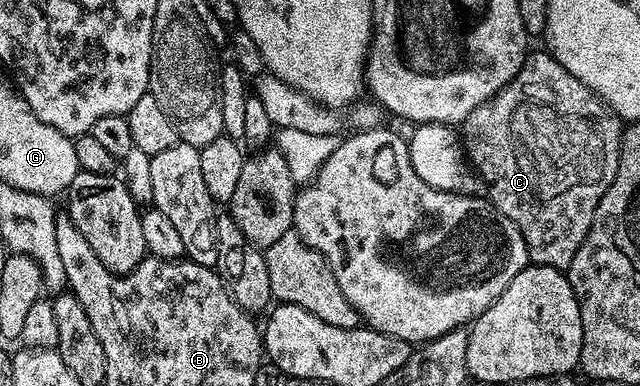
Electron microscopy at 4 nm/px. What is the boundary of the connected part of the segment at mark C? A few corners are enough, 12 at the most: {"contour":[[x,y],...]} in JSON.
{"contour":[[521,72],[462,146],[537,267],[566,269],[616,176],[622,123],[574,157],[514,131]]}

